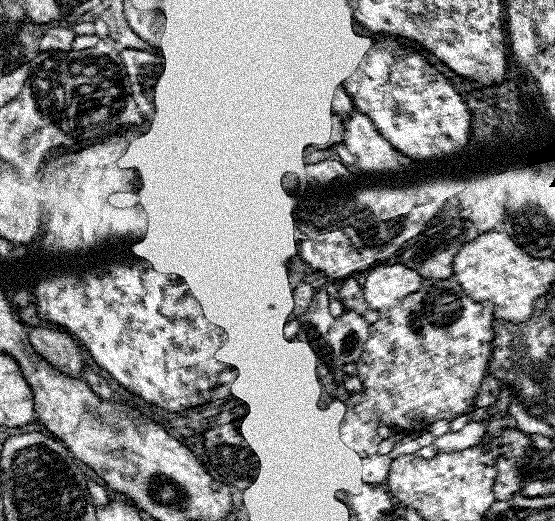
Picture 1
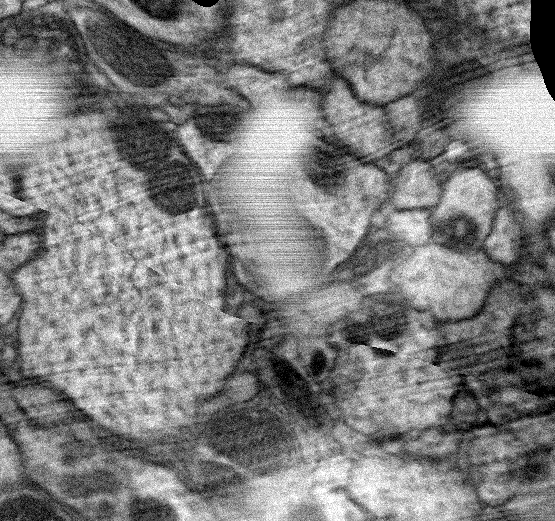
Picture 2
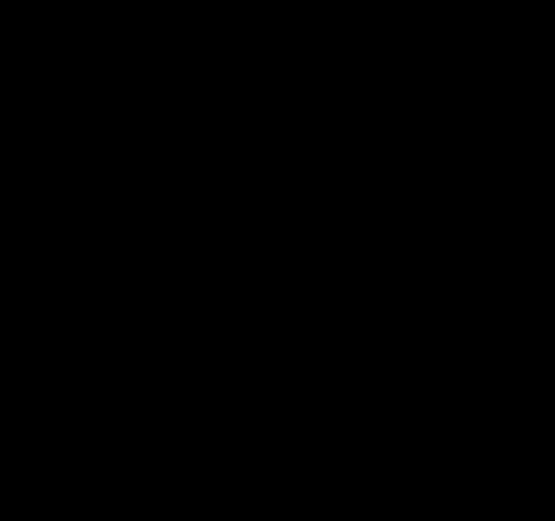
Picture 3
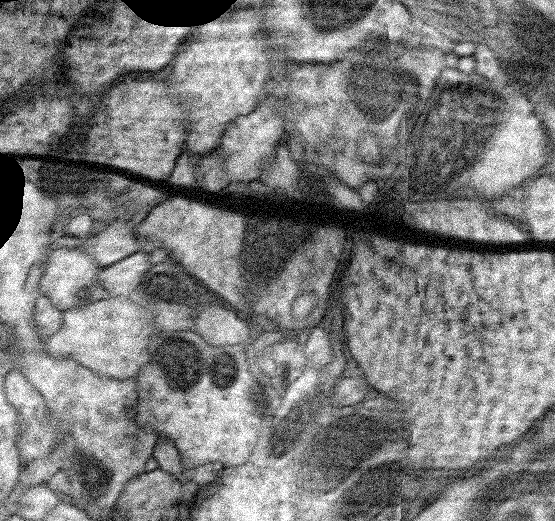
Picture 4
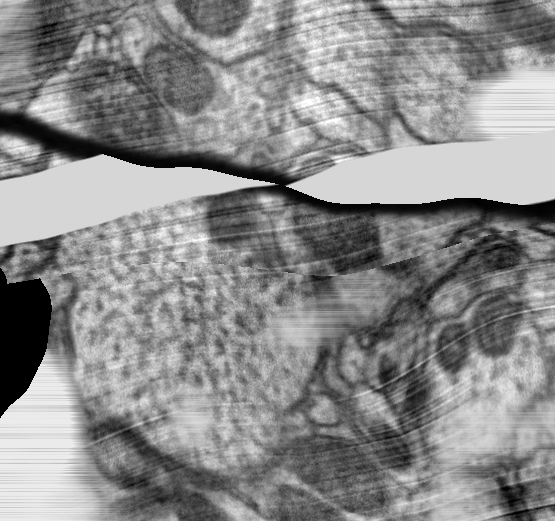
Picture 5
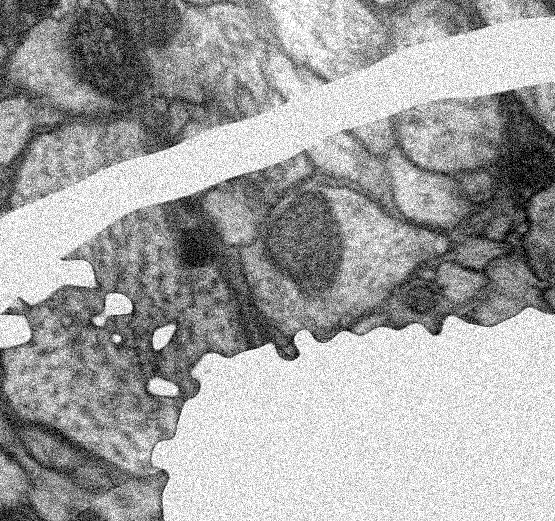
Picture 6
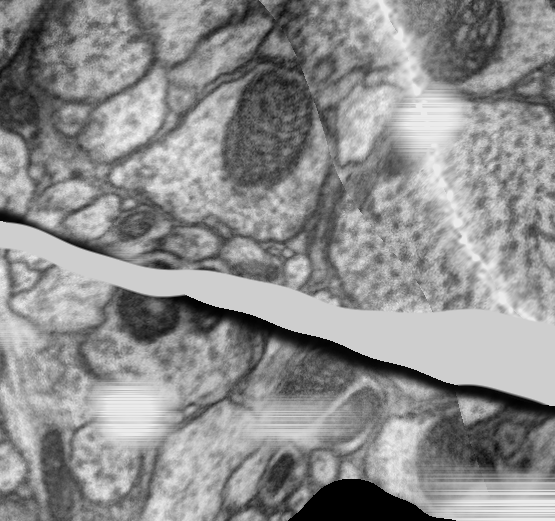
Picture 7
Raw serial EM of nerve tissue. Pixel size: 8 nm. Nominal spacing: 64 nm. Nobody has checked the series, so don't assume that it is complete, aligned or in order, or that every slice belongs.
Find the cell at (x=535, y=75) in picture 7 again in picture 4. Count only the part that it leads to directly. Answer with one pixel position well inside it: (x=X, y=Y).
(x=510, y=205)

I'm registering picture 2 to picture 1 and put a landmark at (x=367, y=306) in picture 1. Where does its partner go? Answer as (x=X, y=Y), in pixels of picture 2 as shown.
(x=308, y=325)

